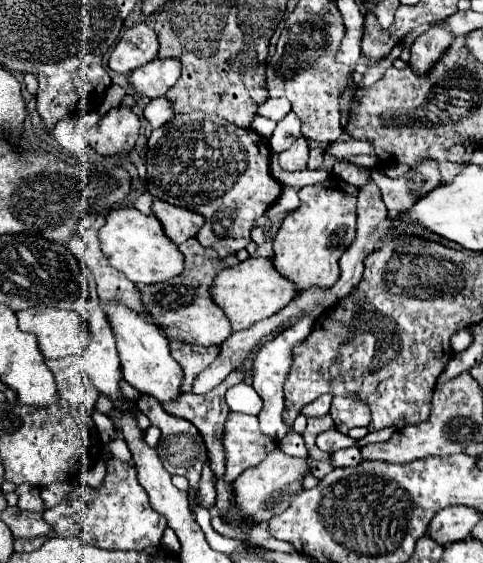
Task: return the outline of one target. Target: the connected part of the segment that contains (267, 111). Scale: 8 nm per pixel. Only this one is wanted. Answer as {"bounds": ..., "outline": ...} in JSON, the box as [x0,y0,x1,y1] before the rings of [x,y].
{"bounds":[258,97,290,121],"outline":[[[278,97],[278,99],[268,99],[264,105],[258,107],[258,115],[266,117],[266,119],[272,119],[272,121],[282,121],[286,115],[290,113],[290,103],[288,99],[284,97]]]}

